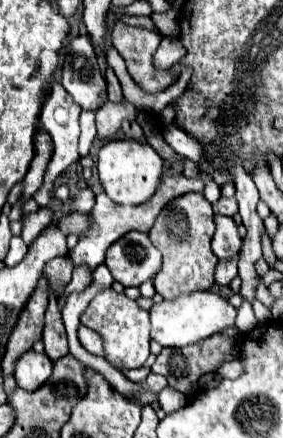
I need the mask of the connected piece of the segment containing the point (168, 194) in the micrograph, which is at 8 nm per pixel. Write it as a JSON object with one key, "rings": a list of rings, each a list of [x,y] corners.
{"rings":[[[167,168],[163,170],[163,176],[161,176],[161,184],[159,188],[155,190],[155,194],[139,204],[139,206],[123,206],[123,204],[115,204],[113,200],[107,198],[105,192],[97,194],[97,204],[91,212],[91,224],[89,224],[89,230],[79,238],[77,246],[73,250],[69,250],[69,260],[73,262],[73,268],[79,268],[79,266],[87,266],[91,272],[105,262],[105,250],[115,242],[119,240],[121,236],[125,236],[127,232],[131,230],[139,230],[139,232],[149,232],[159,210],[169,202],[173,200],[175,196],[179,194],[187,194],[187,192],[201,192],[203,190],[203,182],[201,180],[191,180],[191,178],[185,178],[185,176],[173,176]]]}

